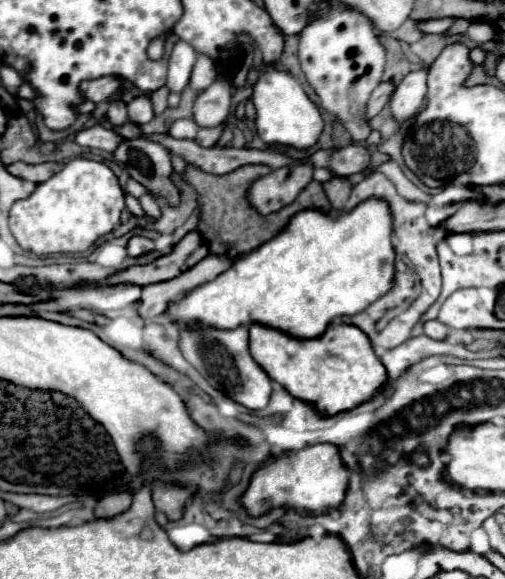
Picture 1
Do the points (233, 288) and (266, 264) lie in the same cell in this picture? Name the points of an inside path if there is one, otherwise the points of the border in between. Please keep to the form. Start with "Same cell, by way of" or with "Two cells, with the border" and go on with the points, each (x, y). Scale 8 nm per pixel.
Same cell, by way of (254, 283)

